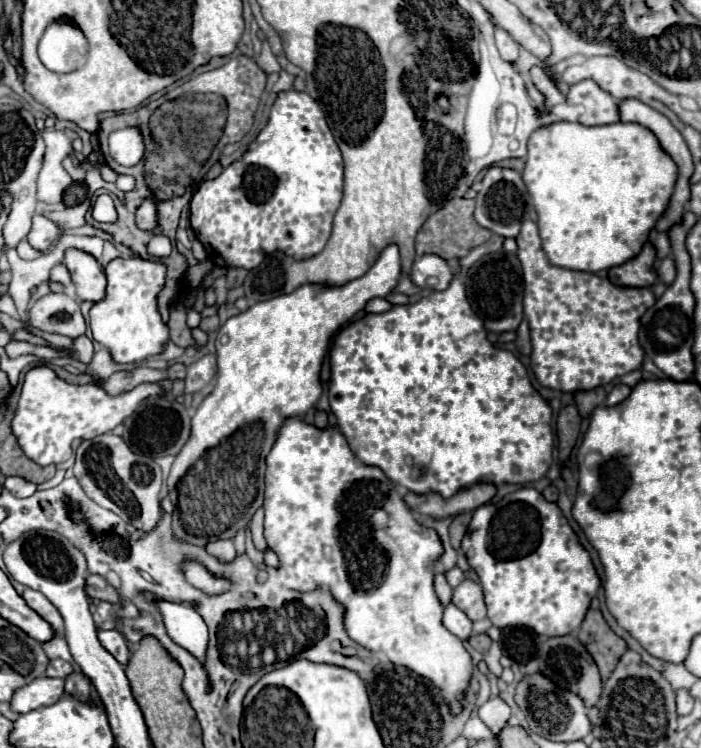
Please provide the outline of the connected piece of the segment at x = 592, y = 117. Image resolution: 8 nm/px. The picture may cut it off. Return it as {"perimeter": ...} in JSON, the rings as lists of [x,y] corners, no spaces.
{"perimeter":[[[583,80],[569,88],[567,104],[575,106],[579,112],[579,122],[585,126],[603,126],[619,122],[617,100],[599,88],[593,80]]]}

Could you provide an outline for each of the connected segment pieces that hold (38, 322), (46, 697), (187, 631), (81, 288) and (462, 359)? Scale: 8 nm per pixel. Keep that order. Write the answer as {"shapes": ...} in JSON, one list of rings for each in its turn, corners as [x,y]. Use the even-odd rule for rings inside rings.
{"shapes":[[[[47,294],[39,298],[29,310],[29,324],[33,328],[69,338],[77,338],[87,330],[79,304],[67,294]]],[[[35,678],[31,684],[21,686],[13,692],[11,710],[25,714],[41,706],[55,704],[63,696],[63,680],[61,678]]],[[[159,602],[157,606],[163,614],[163,622],[171,640],[189,650],[195,658],[203,660],[207,650],[207,626],[203,624],[203,618],[193,608],[183,604]]],[[[69,248],[65,252],[63,264],[69,268],[71,272],[71,280],[77,288],[77,296],[81,300],[101,300],[107,280],[103,276],[103,266],[87,252],[77,250],[77,248]]],[[[455,272],[455,278],[451,280],[447,290],[431,292],[431,296],[425,296],[415,304],[393,306],[389,312],[369,314],[363,320],[351,322],[335,336],[335,342],[331,346],[329,356],[331,356],[329,402],[331,402],[331,410],[337,416],[337,426],[345,434],[351,450],[357,454],[357,458],[361,462],[371,464],[371,466],[379,466],[391,480],[399,482],[401,486],[409,488],[411,492],[425,494],[425,492],[433,490],[433,492],[439,492],[443,498],[451,498],[457,490],[471,486],[471,484],[477,484],[477,482],[489,482],[495,486],[501,486],[505,482],[527,484],[527,482],[535,482],[547,474],[549,464],[553,460],[551,406],[533,388],[525,366],[509,350],[499,350],[487,340],[487,332],[483,328],[483,322],[471,310],[467,298],[465,298],[465,286],[461,284],[457,272]]]]}

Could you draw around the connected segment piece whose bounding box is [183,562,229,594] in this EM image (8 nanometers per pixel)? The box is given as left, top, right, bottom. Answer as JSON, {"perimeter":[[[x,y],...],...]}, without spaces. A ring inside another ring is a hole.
{"perimeter":[[[185,562],[183,566],[185,570],[185,576],[187,576],[187,582],[191,582],[195,588],[207,592],[207,594],[215,594],[215,592],[225,592],[229,588],[227,580],[219,580],[219,578],[213,578],[201,564],[197,562]]]}

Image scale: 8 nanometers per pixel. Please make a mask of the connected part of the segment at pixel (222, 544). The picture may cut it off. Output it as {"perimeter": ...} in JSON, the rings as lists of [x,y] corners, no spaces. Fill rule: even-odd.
{"perimeter":[[[217,540],[217,542],[211,542],[207,546],[207,552],[211,556],[215,556],[219,562],[231,562],[235,558],[233,540]]]}

